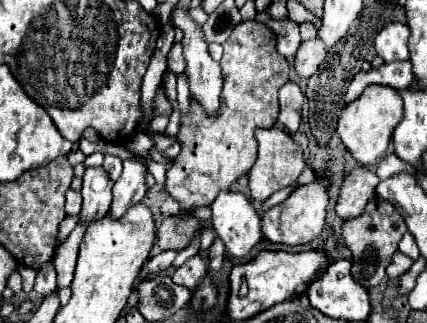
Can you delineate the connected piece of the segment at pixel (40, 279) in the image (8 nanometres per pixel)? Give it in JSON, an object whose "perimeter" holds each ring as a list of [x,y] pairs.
{"perimeter":[[[46,263],[44,267],[40,267],[38,275],[36,275],[36,285],[34,291],[40,293],[42,297],[50,295],[56,291],[56,271],[52,267],[52,263]]]}

